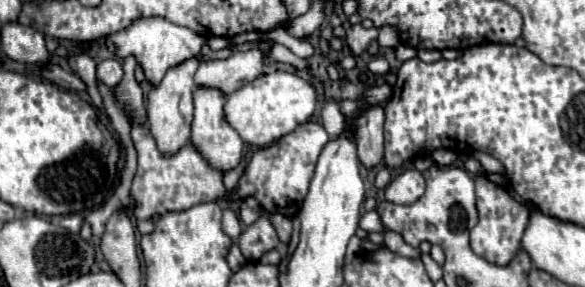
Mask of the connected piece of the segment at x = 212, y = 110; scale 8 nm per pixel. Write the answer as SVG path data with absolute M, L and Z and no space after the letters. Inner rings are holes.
M196 87L194 91L194 121L192 121L190 143L194 145L194 149L198 149L198 153L202 153L208 165L218 171L236 169L242 161L242 145L244 145L240 135L224 119L224 111L222 111L224 99L226 97L216 89Z

